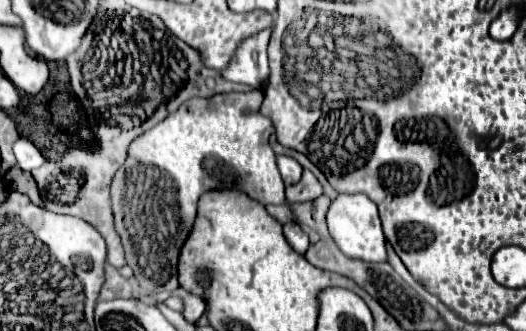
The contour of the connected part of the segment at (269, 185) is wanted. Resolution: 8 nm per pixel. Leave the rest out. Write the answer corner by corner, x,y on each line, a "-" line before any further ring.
261,90
249,92
229,92
211,98
191,98
177,112
173,112
163,124
151,128
151,132
141,134
129,146
129,160
125,164
147,164
147,168
157,168
165,172
169,180
177,180
177,204
181,204
181,224
191,224
197,218
197,202
203,194
211,190
241,190
249,198
267,204
285,204
285,188
277,168
277,156
269,146
269,136
275,134
273,122
261,116
259,108
263,102

